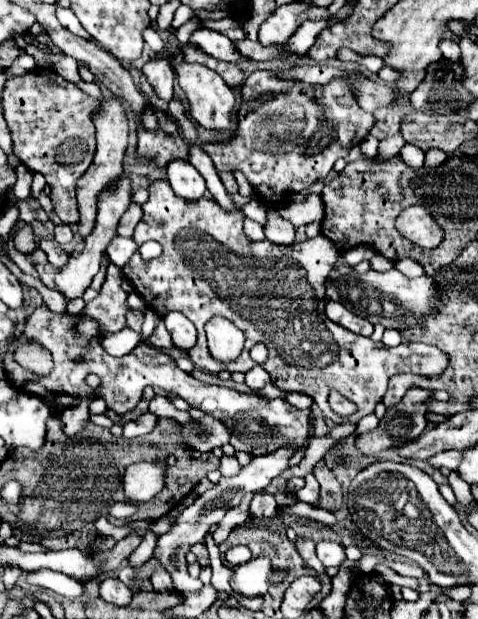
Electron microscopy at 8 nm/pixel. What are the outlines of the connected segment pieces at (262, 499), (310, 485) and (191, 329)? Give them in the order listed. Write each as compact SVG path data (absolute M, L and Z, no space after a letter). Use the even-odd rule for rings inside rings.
M255 493L251 501L251 515L253 517L275 517L277 511L277 501L271 493Z
M313 473L305 475L305 487L303 487L299 493L295 493L295 495L297 495L297 499L299 499L299 501L309 503L309 505L313 505L313 507L315 507L317 497L319 497L319 483L317 483L317 479L315 479L315 475L313 475Z
M171 311L171 313L167 313L167 317L163 317L163 321L167 325L167 331L173 337L175 347L191 349L195 345L195 339L197 339L195 325L187 317L183 317L183 313Z

